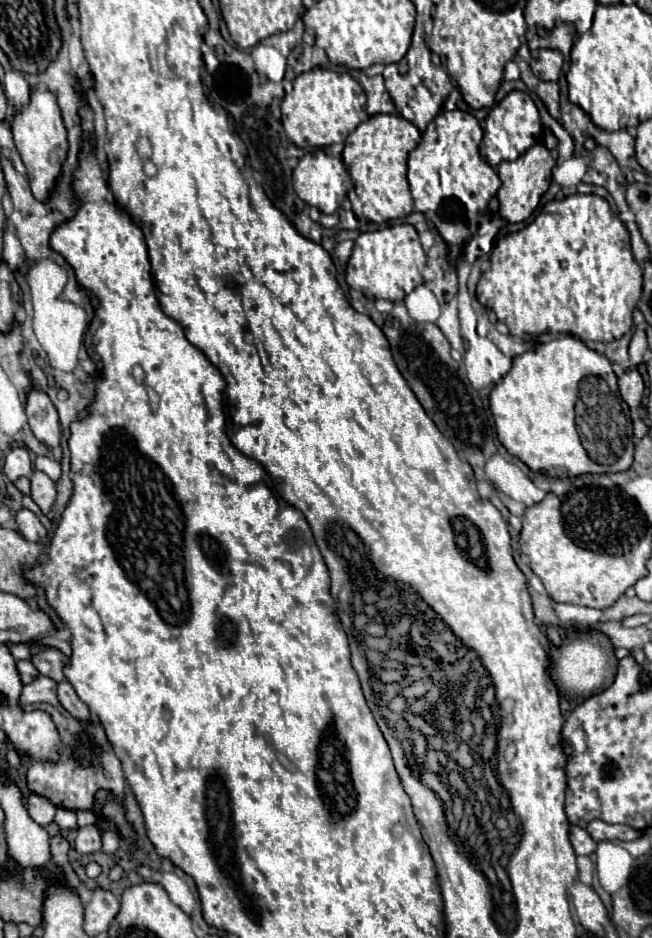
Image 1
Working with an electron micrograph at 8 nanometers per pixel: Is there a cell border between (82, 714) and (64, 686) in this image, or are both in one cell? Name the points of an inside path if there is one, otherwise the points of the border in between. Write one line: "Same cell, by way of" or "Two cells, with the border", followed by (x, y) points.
Same cell, by way of (62, 696)

